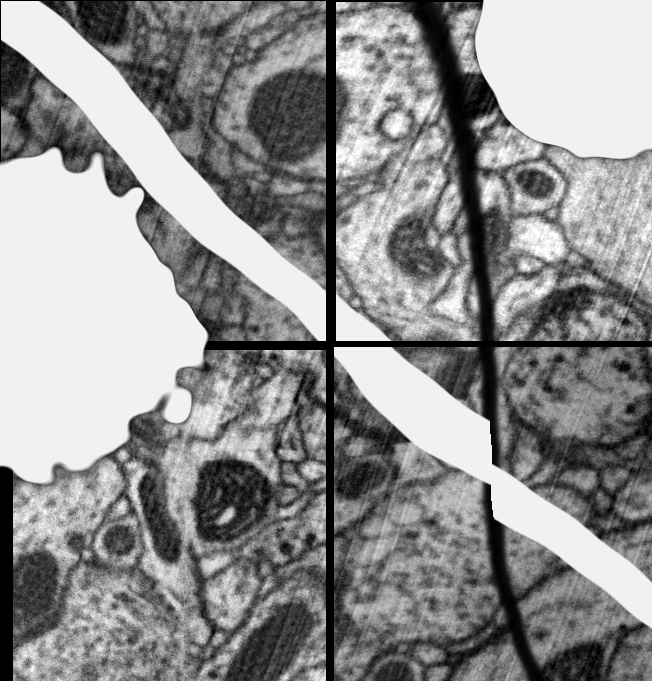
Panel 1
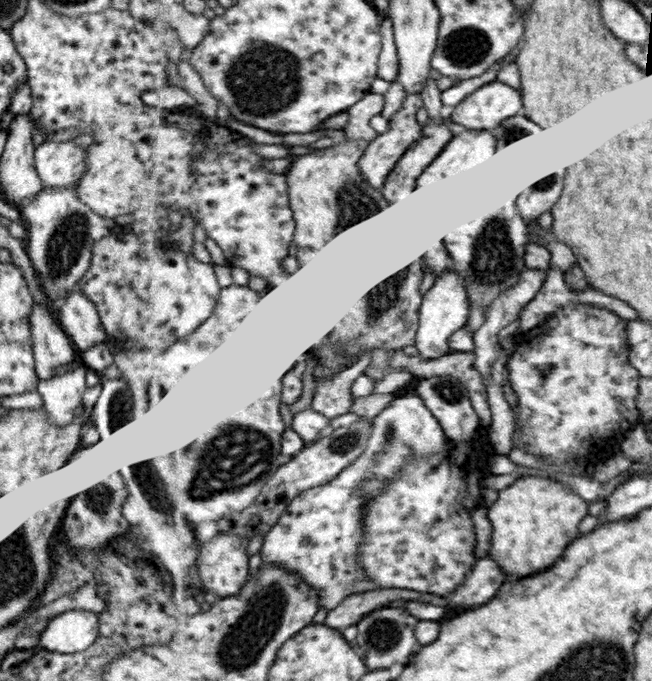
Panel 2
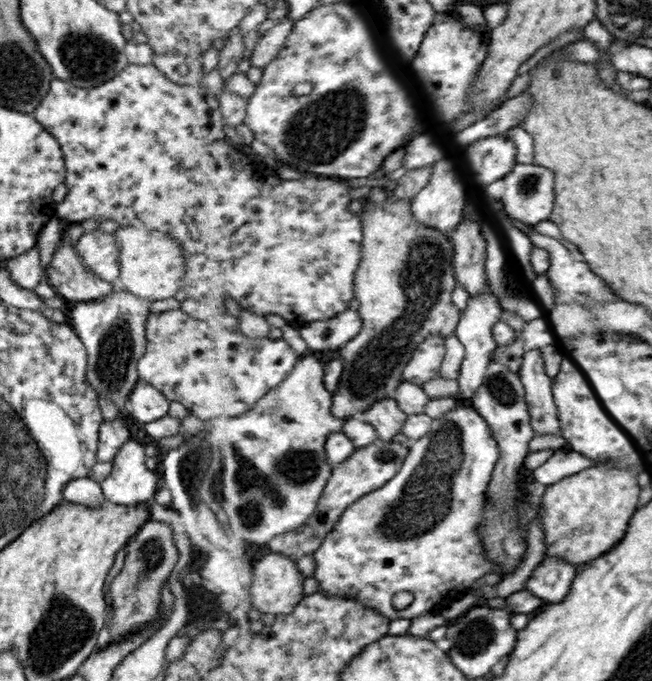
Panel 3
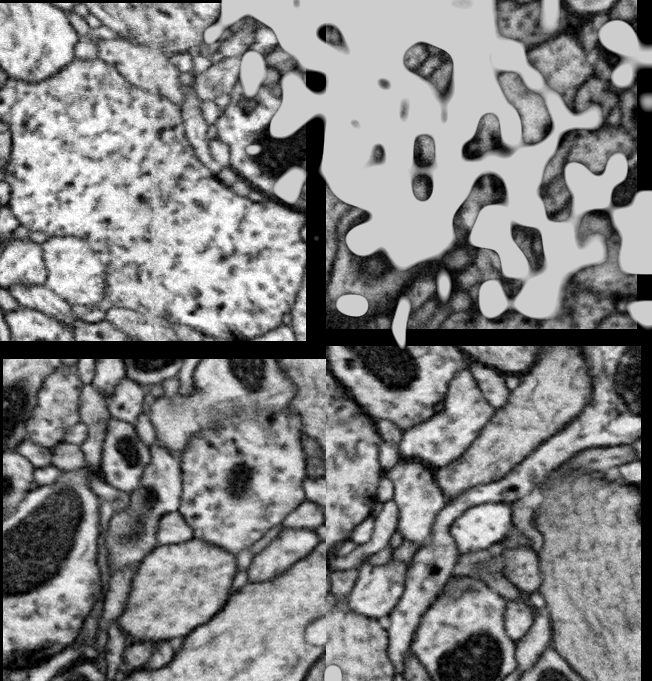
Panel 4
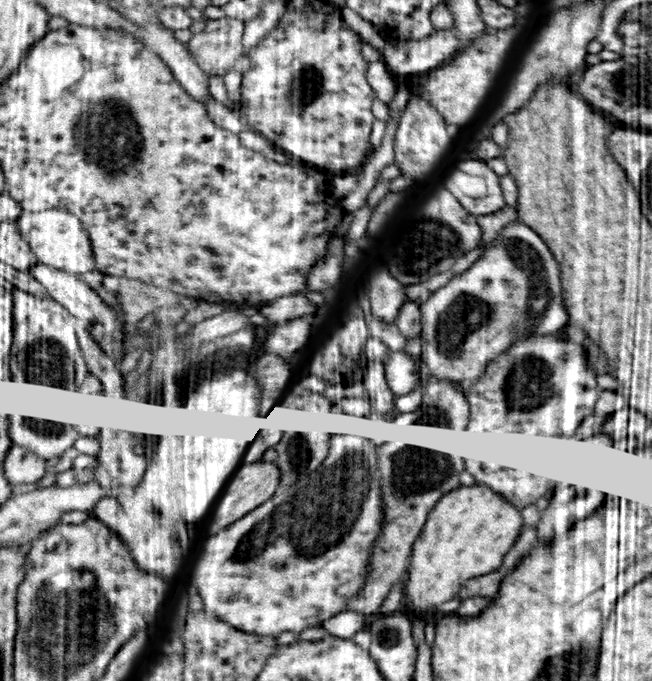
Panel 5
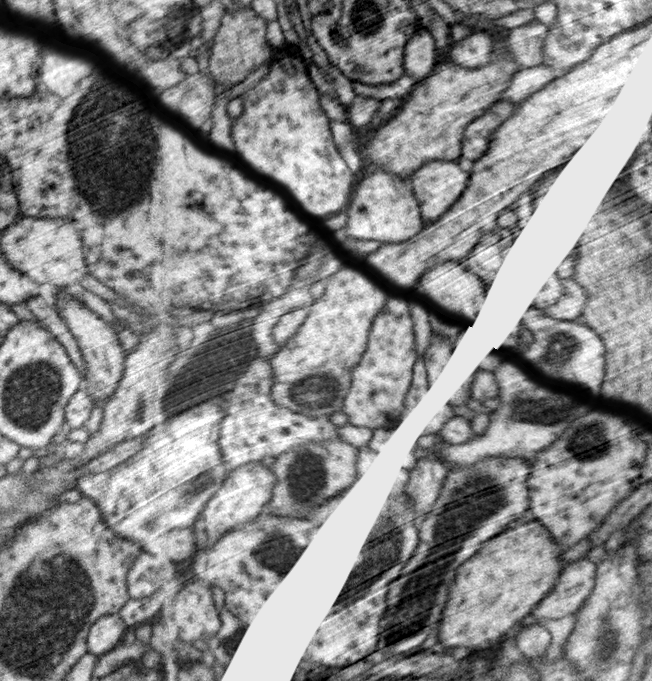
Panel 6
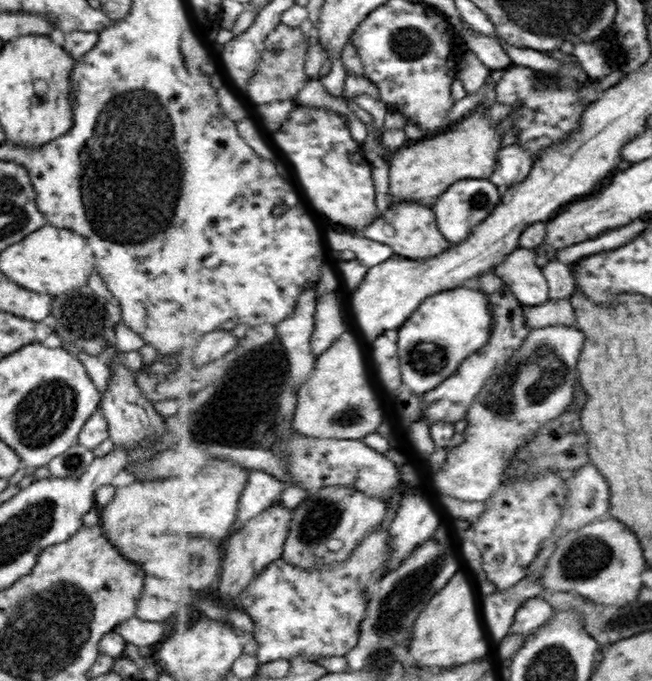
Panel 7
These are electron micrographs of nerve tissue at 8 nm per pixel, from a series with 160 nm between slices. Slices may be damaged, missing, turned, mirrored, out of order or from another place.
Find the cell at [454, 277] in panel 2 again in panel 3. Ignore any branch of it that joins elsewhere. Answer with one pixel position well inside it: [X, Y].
[476, 328]

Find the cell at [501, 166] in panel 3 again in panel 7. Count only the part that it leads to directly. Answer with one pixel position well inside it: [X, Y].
[460, 212]

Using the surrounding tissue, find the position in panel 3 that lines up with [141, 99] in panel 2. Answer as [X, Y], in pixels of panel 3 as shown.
[184, 163]

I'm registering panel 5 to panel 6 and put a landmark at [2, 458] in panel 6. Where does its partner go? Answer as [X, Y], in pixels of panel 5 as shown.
[11, 480]

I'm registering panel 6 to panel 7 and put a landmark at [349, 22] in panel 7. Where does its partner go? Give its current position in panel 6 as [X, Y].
[311, 4]

